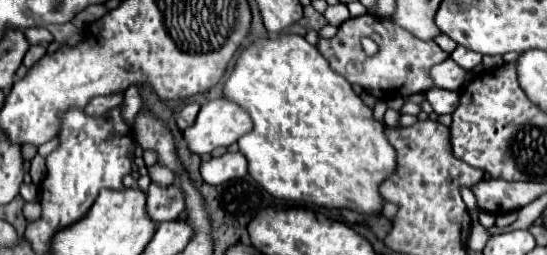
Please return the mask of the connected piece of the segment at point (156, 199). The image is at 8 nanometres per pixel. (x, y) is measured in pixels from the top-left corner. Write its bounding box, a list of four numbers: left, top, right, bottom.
[147,182,185,222]

